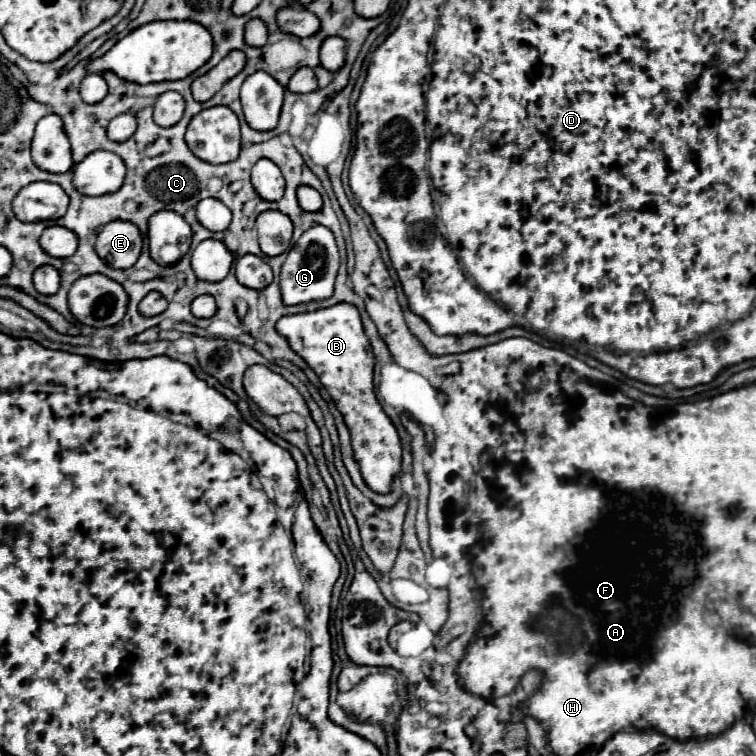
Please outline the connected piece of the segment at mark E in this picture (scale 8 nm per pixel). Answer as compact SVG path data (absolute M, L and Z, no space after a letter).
M113 220L97 234L95 250L113 268L131 268L141 256L143 236L133 222Z

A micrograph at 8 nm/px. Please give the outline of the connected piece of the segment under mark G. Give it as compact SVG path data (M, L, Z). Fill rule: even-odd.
M325 226L309 228L307 232L303 232L303 236L291 248L291 252L287 254L287 260L281 268L279 288L281 288L283 304L293 306L293 304L305 304L305 302L331 298L337 270L339 270L339 250L337 250L331 230L327 230Z

